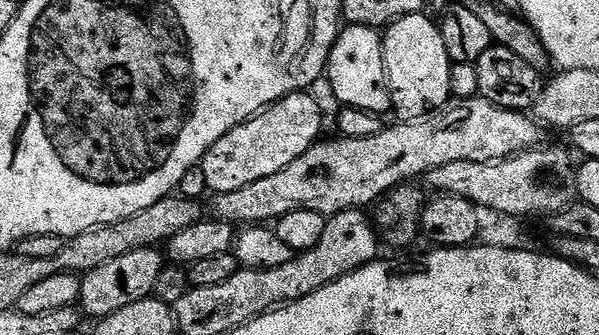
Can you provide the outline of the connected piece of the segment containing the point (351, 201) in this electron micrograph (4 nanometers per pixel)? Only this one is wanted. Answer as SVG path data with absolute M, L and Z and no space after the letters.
M459 100L453 105L455 108L447 106L422 120L394 122L391 128L390 125L383 127L382 132L372 138L323 139L313 144L304 154L300 154L296 162L284 166L284 170L276 170L276 174L268 174L268 178L260 178L260 182L240 186L240 190L217 193L213 197L213 219L223 220L235 226L266 226L271 222L277 222L284 214L293 214L296 210L316 210L316 214L327 218L353 208L366 210L377 205L390 189L407 183L411 178L418 178L436 170L442 164L461 160L476 162L504 160L520 152L529 152L530 149L537 148L543 143L541 132L543 129L537 119L520 112L505 111L494 104L482 102L479 105L478 109L474 109L476 106L474 100Z

